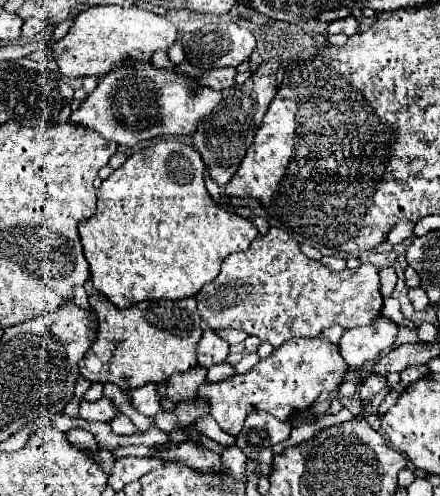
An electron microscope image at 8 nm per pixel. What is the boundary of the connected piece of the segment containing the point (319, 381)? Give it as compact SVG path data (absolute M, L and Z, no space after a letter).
M320 337L312 339L294 339L286 345L274 349L272 355L260 359L250 371L242 375L232 375L230 379L208 383L204 381L198 387L198 397L210 407L210 415L216 419L222 431L236 437L244 425L248 413L266 411L280 421L292 421L298 411L308 409L320 393L332 393L342 381L348 365L338 353L338 345L328 343Z

